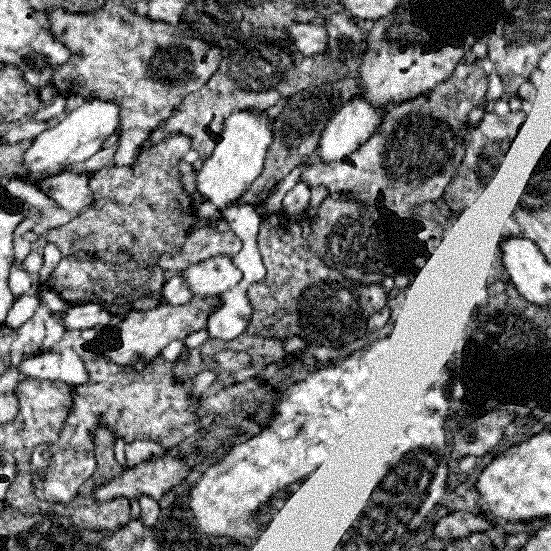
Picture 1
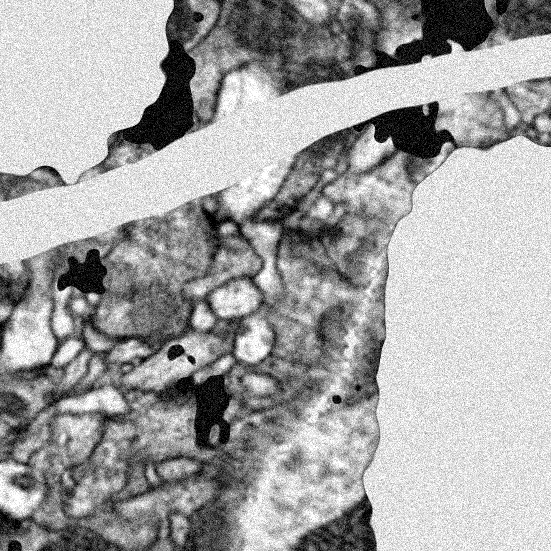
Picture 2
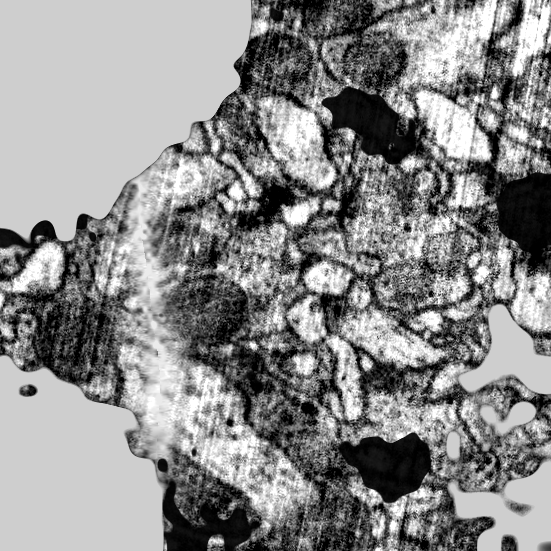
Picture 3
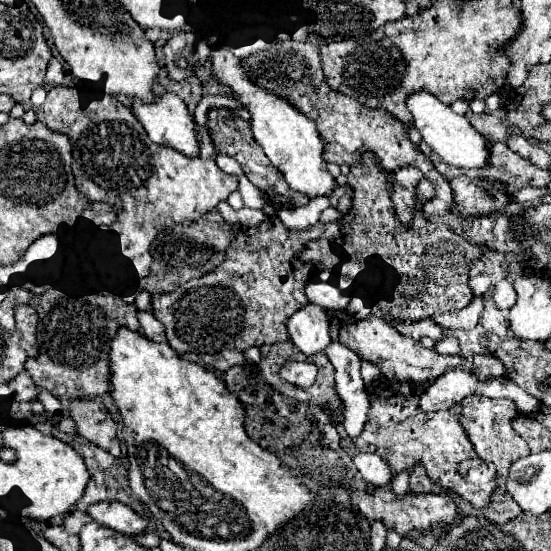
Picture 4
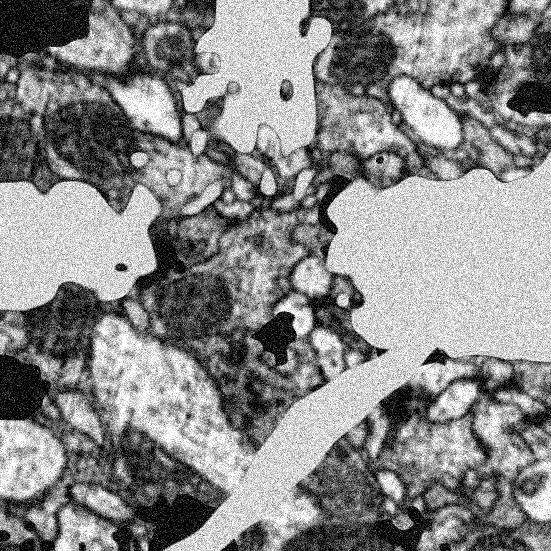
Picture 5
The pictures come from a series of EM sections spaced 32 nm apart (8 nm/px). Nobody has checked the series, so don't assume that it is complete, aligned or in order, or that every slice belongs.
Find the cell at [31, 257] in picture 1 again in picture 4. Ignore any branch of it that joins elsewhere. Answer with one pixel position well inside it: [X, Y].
[481, 286]

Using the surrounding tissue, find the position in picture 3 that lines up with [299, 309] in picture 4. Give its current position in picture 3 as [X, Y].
[299, 300]

